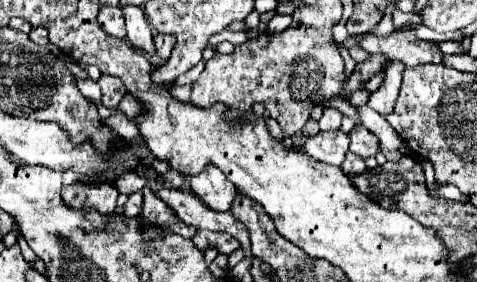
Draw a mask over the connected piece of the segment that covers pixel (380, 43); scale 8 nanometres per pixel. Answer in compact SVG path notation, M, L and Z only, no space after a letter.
M414 25L404 27L406 31L394 31L388 37L376 35L360 35L358 45L368 53L384 53L388 59L400 59L406 67L426 65L426 63L442 63L442 51L436 43L422 41L416 35L408 33Z

